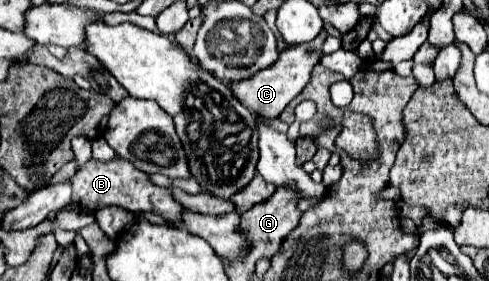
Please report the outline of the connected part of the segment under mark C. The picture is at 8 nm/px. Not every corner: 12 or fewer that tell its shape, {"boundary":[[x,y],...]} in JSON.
{"boundary":[[323,31],[281,51],[269,69],[229,85],[261,117],[279,113],[309,83]]}

